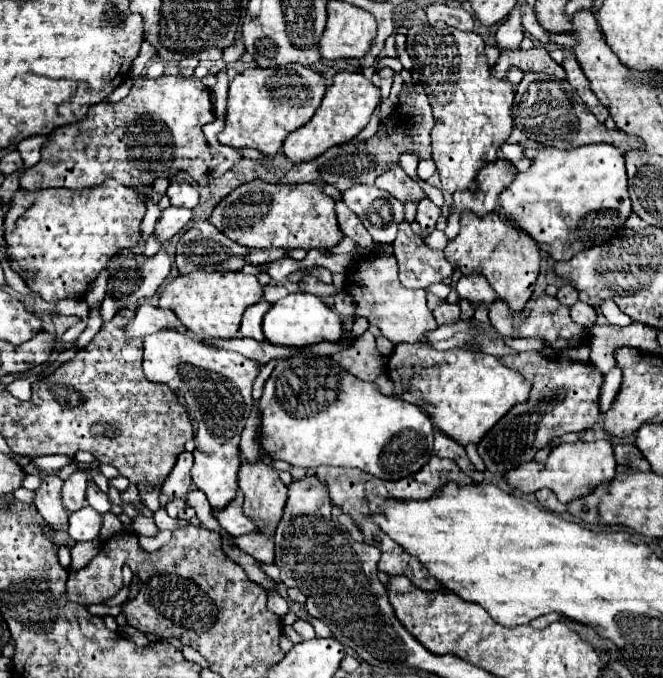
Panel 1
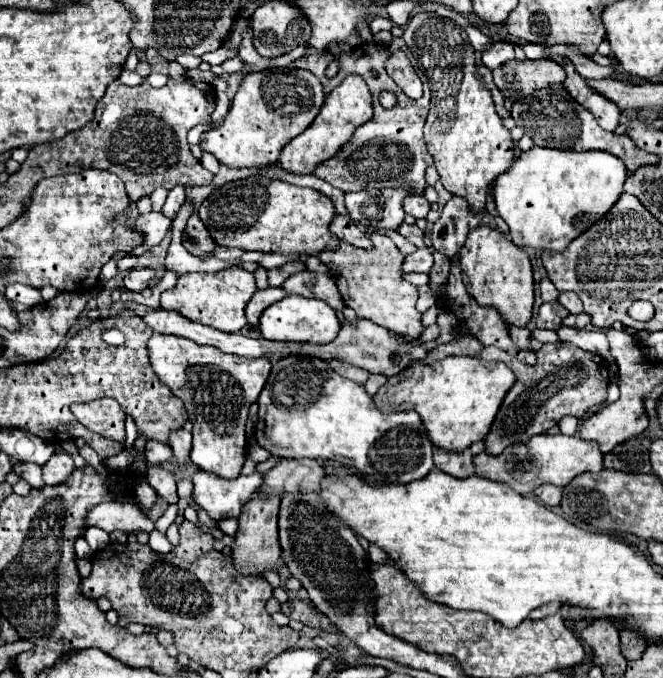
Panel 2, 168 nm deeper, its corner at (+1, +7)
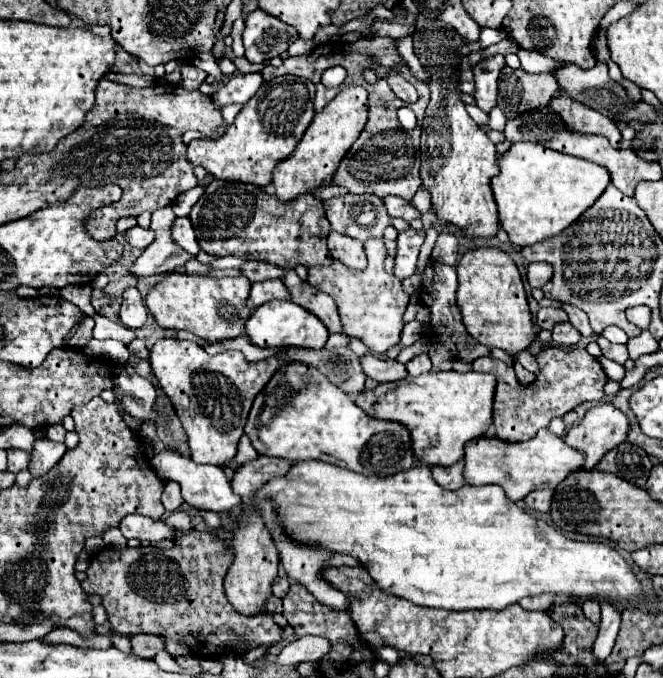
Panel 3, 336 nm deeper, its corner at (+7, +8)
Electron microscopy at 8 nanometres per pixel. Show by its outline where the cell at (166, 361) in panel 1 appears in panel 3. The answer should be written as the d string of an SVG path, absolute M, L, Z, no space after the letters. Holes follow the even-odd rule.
M176 338L158 340L150 350L148 362L188 434L190 458L198 464L216 466L226 466L236 456L252 400L280 366L274 356L248 362L238 350L224 350L210 356L200 344Z

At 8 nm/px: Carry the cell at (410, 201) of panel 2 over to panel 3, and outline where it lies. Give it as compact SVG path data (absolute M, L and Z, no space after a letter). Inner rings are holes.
M386 196L384 198L384 204L386 204L386 210L390 216L400 216L404 220L414 220L414 218L422 218L420 210L414 208L410 202L406 202L404 198L398 198L398 196Z

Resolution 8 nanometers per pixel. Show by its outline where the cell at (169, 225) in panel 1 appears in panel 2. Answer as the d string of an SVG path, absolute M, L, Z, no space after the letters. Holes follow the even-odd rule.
M152 211L152 213L140 215L136 219L136 223L134 223L134 229L144 237L142 249L158 245L164 239L164 235L170 229L170 225L172 225L172 221L168 217L164 217L162 213L154 213Z

